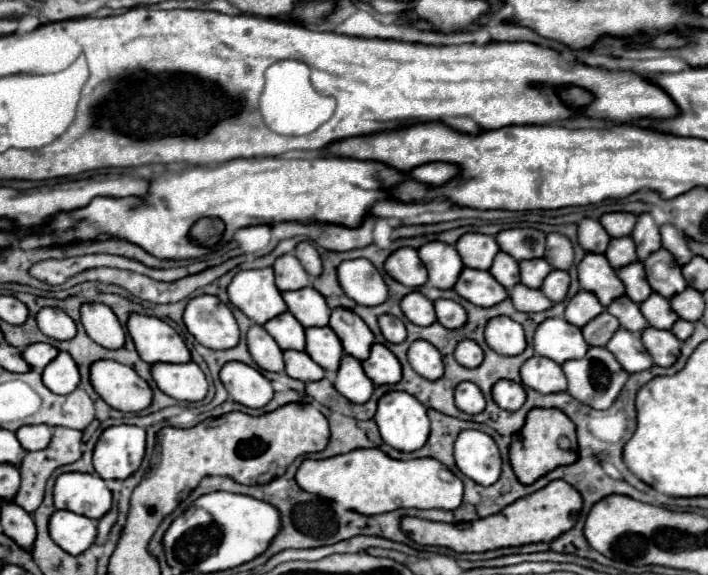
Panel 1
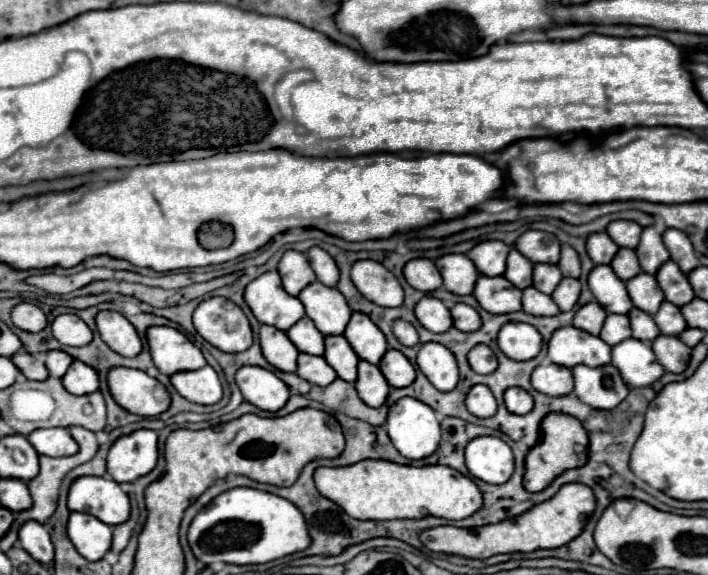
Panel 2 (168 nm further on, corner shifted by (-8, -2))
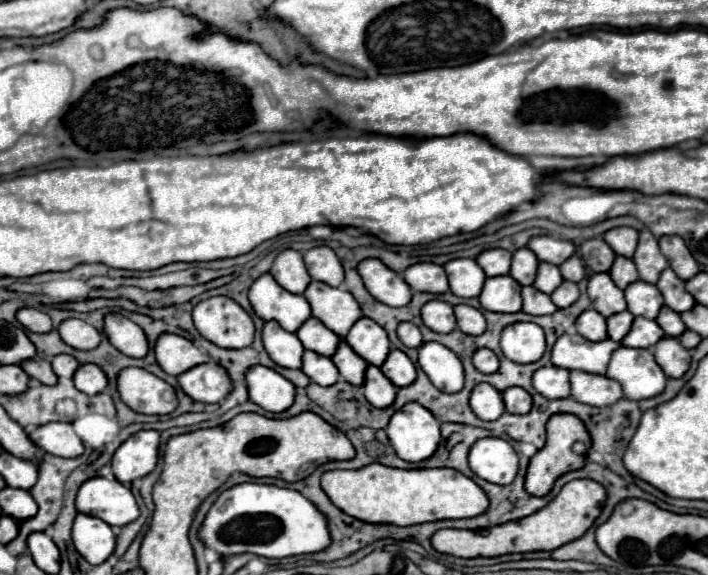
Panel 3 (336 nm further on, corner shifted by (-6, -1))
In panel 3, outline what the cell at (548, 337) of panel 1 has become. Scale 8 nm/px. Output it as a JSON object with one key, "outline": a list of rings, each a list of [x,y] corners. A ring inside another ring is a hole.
{"outline":[[[563,334],[551,352],[551,362],[565,370],[581,370],[589,374],[605,374],[611,354],[619,348],[619,342],[589,342],[579,334]]]}

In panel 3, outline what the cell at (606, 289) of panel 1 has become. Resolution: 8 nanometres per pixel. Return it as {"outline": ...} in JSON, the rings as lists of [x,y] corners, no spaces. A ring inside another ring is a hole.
{"outline":[[[593,274],[589,278],[587,294],[593,302],[593,308],[605,318],[609,318],[617,312],[623,312],[627,308],[623,290],[615,286],[615,282],[609,278],[609,274]]]}

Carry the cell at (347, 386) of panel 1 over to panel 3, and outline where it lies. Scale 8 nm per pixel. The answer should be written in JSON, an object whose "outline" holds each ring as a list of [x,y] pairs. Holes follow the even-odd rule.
{"outline":[[[369,366],[369,374],[365,374],[365,396],[375,408],[387,408],[395,402],[397,386],[385,378],[385,374],[377,366]]]}

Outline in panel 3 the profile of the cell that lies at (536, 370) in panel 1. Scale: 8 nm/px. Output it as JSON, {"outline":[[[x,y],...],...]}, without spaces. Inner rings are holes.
{"outline":[[[553,364],[539,368],[533,374],[533,388],[549,398],[549,400],[557,400],[557,398],[567,398],[571,394],[569,388],[569,370],[561,370]]]}

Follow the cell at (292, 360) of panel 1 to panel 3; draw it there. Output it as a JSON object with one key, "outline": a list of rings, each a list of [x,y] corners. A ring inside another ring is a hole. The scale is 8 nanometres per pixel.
{"outline":[[[307,350],[303,354],[303,368],[301,368],[313,382],[319,386],[333,386],[339,380],[339,370],[331,358],[321,356],[317,352]]]}

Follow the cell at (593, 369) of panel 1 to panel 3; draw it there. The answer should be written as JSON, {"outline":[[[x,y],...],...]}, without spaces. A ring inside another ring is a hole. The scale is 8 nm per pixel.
{"outline":[[[579,370],[571,372],[571,396],[589,406],[611,406],[623,398],[621,386],[611,378],[585,374]]]}

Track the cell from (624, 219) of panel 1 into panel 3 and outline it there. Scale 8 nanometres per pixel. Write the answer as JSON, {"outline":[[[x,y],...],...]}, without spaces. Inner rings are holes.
{"outline":[[[613,228],[603,234],[603,240],[613,248],[613,252],[625,258],[633,258],[637,248],[637,238],[639,232],[633,228]]]}

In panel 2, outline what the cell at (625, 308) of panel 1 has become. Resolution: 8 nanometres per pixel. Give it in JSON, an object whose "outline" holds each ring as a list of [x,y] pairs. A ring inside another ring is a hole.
{"outline":[[[633,307],[629,313],[631,319],[631,329],[633,329],[633,337],[639,341],[653,341],[659,335],[659,329],[653,321],[651,315],[647,315],[645,311],[639,311],[637,307]]]}

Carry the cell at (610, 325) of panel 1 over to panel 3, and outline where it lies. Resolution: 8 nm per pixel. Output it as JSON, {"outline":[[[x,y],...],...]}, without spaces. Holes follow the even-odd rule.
{"outline":[[[623,310],[621,314],[613,314],[607,318],[607,332],[609,332],[609,338],[615,340],[615,342],[621,342],[621,338],[631,330],[631,324],[633,324],[635,316],[629,314],[627,310]]]}

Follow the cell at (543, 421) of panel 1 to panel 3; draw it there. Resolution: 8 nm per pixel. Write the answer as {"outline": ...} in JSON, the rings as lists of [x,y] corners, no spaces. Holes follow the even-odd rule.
{"outline":[[[553,414],[553,418],[549,418],[549,422],[547,422],[547,444],[529,462],[529,470],[527,470],[527,478],[525,478],[525,490],[529,494],[545,496],[551,492],[551,488],[559,476],[563,476],[565,472],[583,468],[585,456],[579,456],[573,452],[575,442],[583,442],[583,444],[591,446],[591,438],[589,438],[585,424],[575,414]]]}

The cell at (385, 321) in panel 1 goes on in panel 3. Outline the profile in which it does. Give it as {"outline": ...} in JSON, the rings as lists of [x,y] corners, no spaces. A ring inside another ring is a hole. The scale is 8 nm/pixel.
{"outline":[[[401,322],[399,328],[397,328],[397,336],[409,348],[419,348],[423,344],[421,330],[415,324],[411,324],[411,322]]]}

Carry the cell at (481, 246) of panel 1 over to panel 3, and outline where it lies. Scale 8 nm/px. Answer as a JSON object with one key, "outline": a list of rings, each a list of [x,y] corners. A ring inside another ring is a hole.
{"outline":[[[493,248],[493,250],[481,252],[477,256],[477,264],[485,270],[487,276],[505,276],[505,274],[509,274],[511,258],[513,258],[513,254],[509,250]]]}

